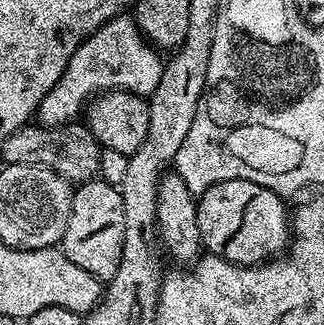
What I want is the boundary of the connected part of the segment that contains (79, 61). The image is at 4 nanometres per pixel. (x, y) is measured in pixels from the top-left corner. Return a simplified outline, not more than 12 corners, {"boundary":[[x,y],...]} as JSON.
{"boundary":[[133,16],[76,47],[37,124],[77,122],[109,89],[149,98],[164,61]]}

